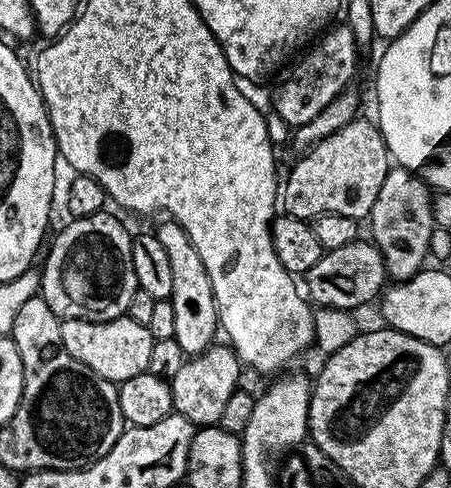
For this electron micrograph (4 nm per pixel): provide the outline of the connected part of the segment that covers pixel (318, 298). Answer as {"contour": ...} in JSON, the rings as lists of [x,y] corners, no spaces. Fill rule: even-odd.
{"contour":[[[359,239],[352,243],[344,243],[344,247],[325,250],[316,267],[305,273],[304,281],[307,289],[305,292],[315,306],[358,311],[361,305],[368,304],[374,296],[375,300],[383,292],[388,274],[384,259],[374,246],[374,242],[369,239]]]}

